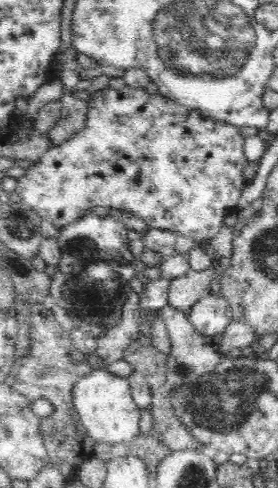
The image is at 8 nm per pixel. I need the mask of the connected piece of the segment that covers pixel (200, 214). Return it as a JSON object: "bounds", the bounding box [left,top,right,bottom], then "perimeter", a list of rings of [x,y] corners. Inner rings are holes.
{"bounds":[16,85,252,243],"perimeter":[[[127,85],[115,89],[107,86],[92,95],[91,101],[88,102],[85,127],[79,133],[73,135],[72,139],[65,141],[62,145],[53,145],[29,170],[17,172],[18,186],[16,192],[22,197],[22,201],[27,206],[38,212],[42,220],[47,220],[59,228],[79,221],[83,215],[90,212],[90,208],[101,206],[127,211],[141,217],[149,228],[177,232],[191,238],[195,243],[203,241],[203,239],[209,241],[223,227],[224,220],[228,215],[236,211],[236,204],[242,190],[246,187],[244,171],[252,164],[245,158],[243,145],[245,145],[245,139],[241,136],[239,127],[235,125],[199,115],[199,112],[193,108],[188,108],[176,100],[167,99],[167,96],[163,96],[161,93],[149,94],[145,92],[145,89],[133,88]]]}

